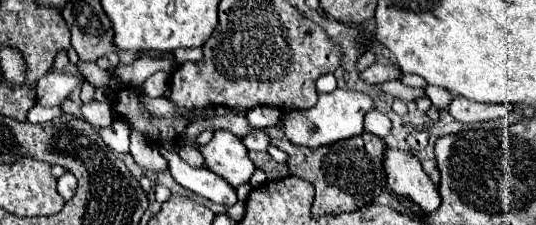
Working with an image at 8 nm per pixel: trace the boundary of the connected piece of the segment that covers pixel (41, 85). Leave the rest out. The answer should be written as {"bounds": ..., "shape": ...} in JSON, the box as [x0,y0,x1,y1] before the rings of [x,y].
{"bounds":[34,68,88,108],"shape":[[[78,68],[76,72],[54,72],[52,70],[36,82],[36,88],[34,88],[36,104],[44,108],[62,106],[64,100],[68,100],[68,96],[72,94],[72,90],[82,84],[88,84],[88,80]]]}

